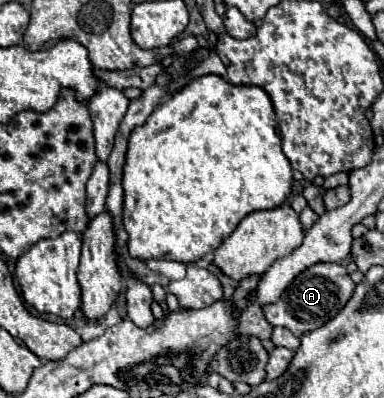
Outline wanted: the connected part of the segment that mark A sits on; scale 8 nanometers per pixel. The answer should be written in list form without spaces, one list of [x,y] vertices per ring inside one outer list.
[[[315,264],[299,274],[291,286],[281,294],[277,304],[265,306],[265,318],[271,326],[283,326],[291,330],[295,336],[303,336],[309,330],[325,326],[339,310],[347,304],[355,290],[355,282],[351,280],[349,272],[341,264]]]

